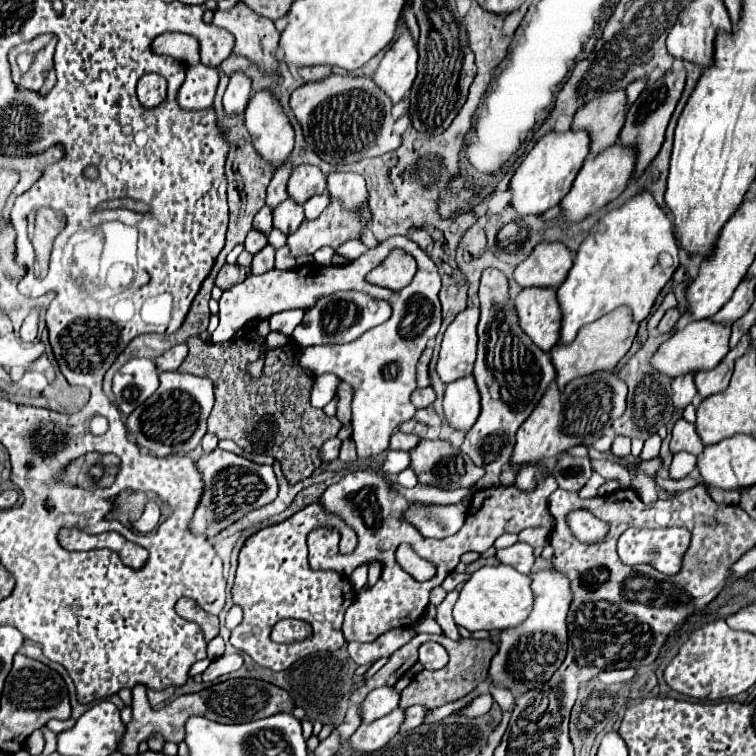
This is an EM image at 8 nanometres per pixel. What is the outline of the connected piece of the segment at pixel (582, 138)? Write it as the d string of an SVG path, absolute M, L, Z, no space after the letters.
M569 130L545 134L515 170L509 184L511 190L509 204L517 210L517 214L537 214L537 216L557 206L559 200L571 190L571 184L577 172L581 170L587 154L589 154L589 136L585 132Z

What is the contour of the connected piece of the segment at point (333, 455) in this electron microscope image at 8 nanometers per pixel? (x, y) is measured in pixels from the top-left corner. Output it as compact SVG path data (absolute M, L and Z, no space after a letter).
M331 438L321 446L321 460L323 462L335 462L339 456L339 448L341 448L341 440L339 438Z

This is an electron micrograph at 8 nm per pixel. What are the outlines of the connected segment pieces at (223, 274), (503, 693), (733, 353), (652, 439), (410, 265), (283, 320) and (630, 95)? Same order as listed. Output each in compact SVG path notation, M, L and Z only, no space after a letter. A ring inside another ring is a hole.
M226 263L221 272L217 274L217 280L215 280L215 286L219 286L221 290L227 290L229 286L235 286L239 281L243 281L248 273L249 268L241 268L241 266L235 266L238 264L228 264Z
M489 686L489 692L493 694L493 698L495 698L495 702L503 708L503 710L513 710L513 702L515 702L515 696L513 694L509 694L509 690L505 690L505 688L497 688L497 686Z
M745 334L739 344L729 350L729 354L721 360L721 364L713 370L707 370L707 372L697 372L695 374L695 386L697 386L697 394L701 398L707 398L707 396L713 396L713 394L719 394L723 392L727 386L729 386L729 380L731 380L731 374L733 374L733 364L739 356L743 356L747 352L751 344L751 338L749 334Z
M651 434L647 440L645 440L645 446L641 450L641 460L649 460L649 458L655 458L659 454L659 448L661 448L661 436L659 434Z
M393 248L389 256L377 268L373 268L373 272L365 276L365 280L369 284L383 286L389 290L401 290L413 280L415 272L417 272L415 258L405 254L405 250Z
M287 310L287 312L273 314L273 316L269 318L269 322L271 322L271 330L281 332L281 334L285 334L285 336L291 336L293 330L295 330L295 326L301 324L303 314L305 314L303 310Z
M639 78L635 82L631 83L626 88L626 96L627 96L627 109L631 106L635 100L640 96L641 92L644 90L648 78Z

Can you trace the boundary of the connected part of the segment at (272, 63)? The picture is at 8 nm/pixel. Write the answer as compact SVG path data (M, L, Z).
M243 4L229 12L217 10L213 22L235 36L235 48L233 48L235 56L247 58L265 74L279 72L279 64L275 58L279 32L275 30L269 18L255 14Z

